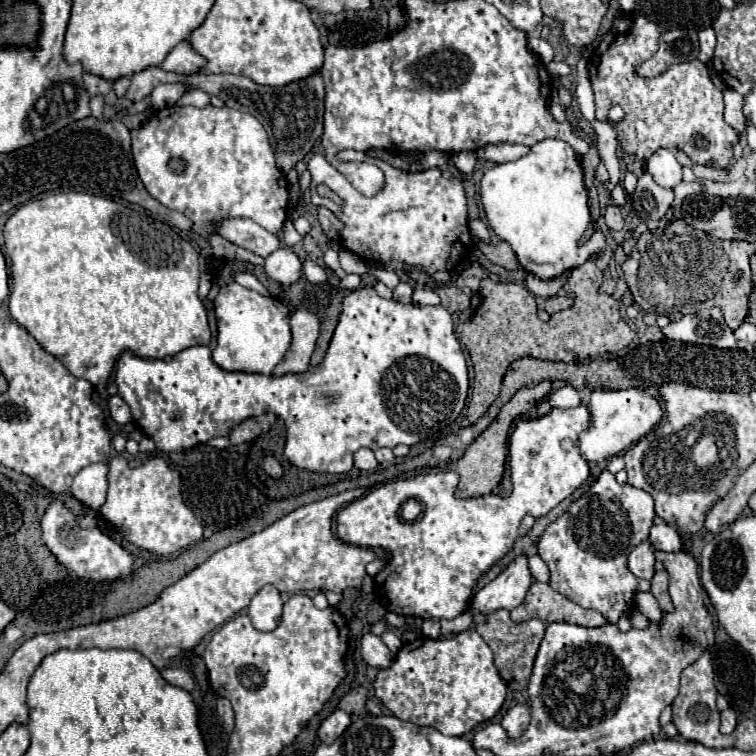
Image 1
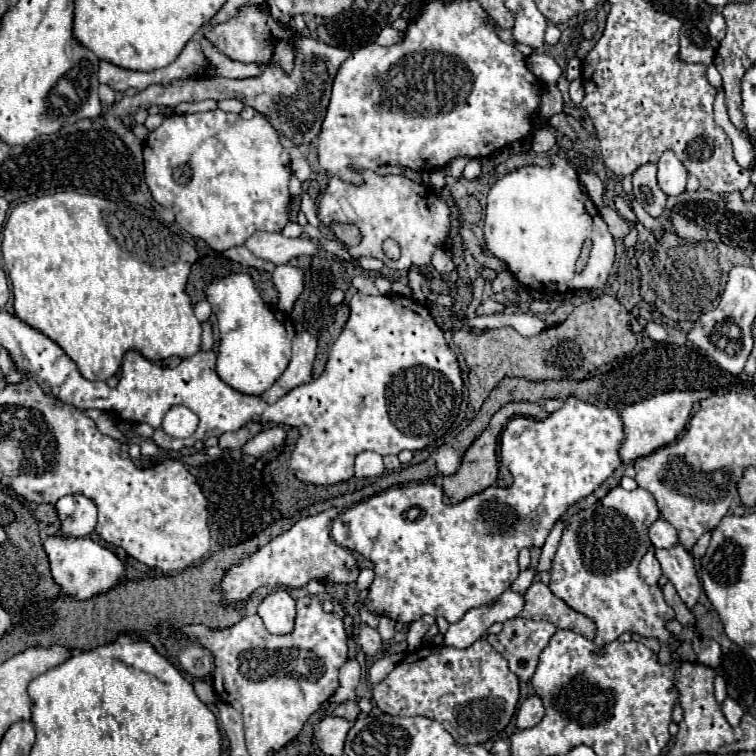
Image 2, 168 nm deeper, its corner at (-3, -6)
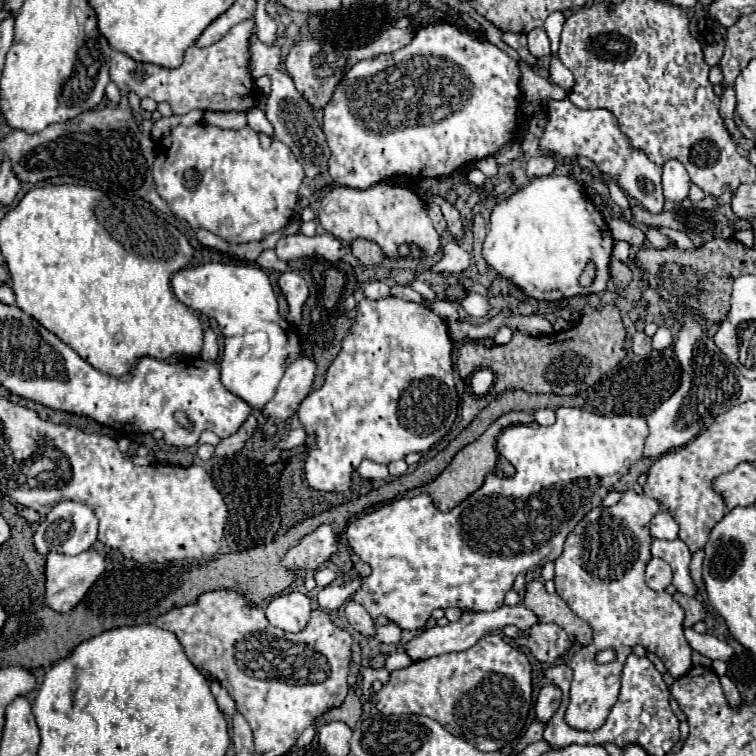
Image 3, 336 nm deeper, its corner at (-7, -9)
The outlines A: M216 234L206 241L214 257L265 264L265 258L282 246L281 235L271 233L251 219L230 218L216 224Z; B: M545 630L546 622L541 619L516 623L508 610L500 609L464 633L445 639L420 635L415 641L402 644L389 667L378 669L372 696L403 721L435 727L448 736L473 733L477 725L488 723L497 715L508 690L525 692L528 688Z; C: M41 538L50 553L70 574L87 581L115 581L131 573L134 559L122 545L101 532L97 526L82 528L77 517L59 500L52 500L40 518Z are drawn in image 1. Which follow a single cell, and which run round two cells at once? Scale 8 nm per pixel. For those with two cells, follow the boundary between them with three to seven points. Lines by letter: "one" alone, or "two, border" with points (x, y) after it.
A: two, border (217, 233), (234, 244), (264, 258)
B: two, border (474, 626), (476, 632), (490, 648), (495, 666), (508, 689)
C: one

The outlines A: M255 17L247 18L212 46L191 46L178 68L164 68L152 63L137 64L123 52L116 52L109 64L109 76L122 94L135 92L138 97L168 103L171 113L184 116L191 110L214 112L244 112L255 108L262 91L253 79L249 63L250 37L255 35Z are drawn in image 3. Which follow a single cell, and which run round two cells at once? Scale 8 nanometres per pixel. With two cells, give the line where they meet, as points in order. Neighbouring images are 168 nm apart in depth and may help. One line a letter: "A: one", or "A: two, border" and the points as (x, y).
A: one

